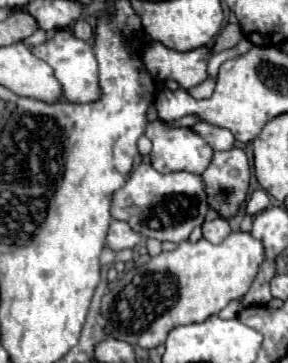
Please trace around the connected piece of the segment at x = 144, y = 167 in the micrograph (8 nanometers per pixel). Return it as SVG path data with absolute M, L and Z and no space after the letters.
M141 162L135 166L123 188L111 194L111 218L123 220L143 238L155 238L159 242L183 242L189 238L195 226L201 226L207 214L205 190L201 176L189 172L161 174L151 164Z

